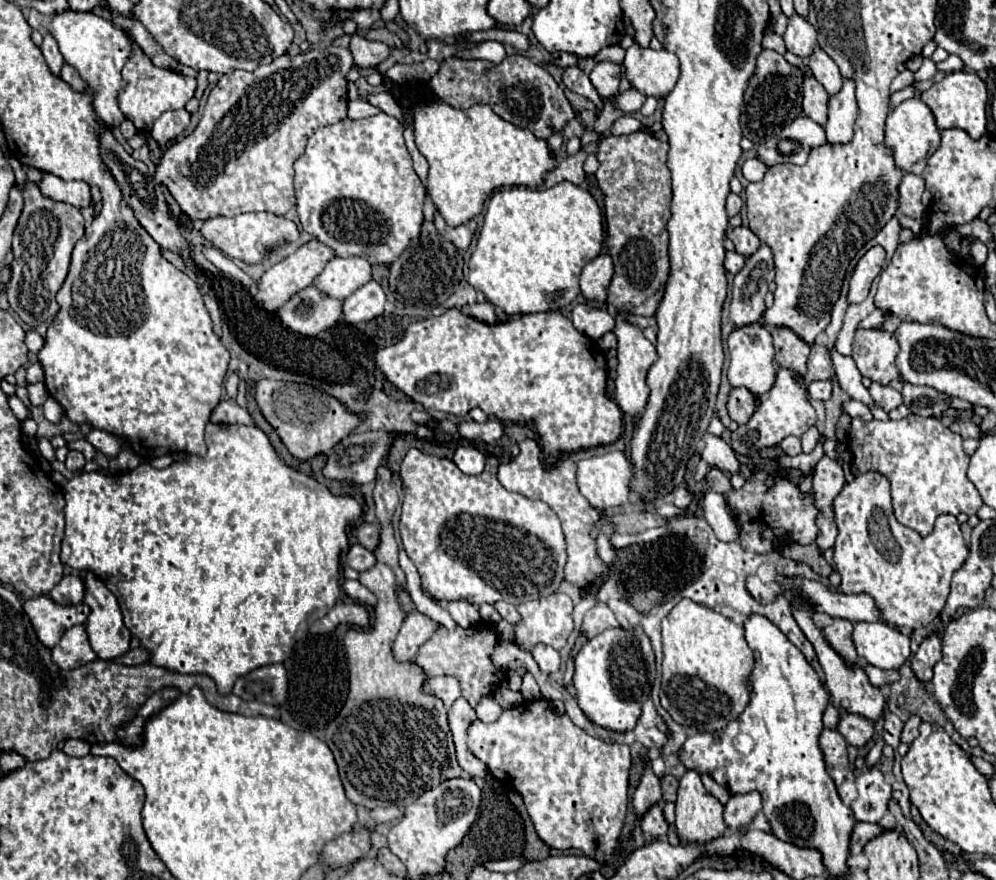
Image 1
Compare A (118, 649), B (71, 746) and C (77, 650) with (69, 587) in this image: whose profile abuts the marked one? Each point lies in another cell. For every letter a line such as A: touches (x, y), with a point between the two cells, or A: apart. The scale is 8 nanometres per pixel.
A: touches (84, 587)
B: apart
C: apart

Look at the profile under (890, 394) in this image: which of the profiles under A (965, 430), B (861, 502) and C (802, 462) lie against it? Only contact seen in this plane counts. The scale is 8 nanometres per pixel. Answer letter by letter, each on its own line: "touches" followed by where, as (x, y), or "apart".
A: apart
B: apart
C: apart

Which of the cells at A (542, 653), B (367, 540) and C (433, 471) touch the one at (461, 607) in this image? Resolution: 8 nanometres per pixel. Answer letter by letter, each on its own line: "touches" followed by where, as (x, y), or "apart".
A: apart
B: apart
C: touches (464, 600)

